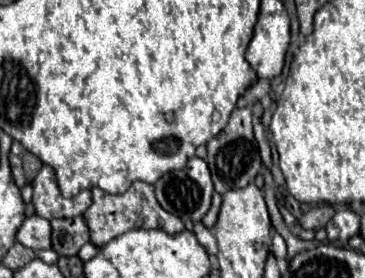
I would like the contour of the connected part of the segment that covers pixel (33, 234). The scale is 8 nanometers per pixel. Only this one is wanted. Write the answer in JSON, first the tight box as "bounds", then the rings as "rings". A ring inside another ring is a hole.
{"bounds":[16,215,52,251],"rings":[[[32,215],[32,217],[26,217],[22,227],[18,229],[18,235],[16,239],[38,251],[38,249],[50,249],[52,247],[52,227],[50,227],[50,221],[44,219],[44,217],[38,217],[38,215]]]}

